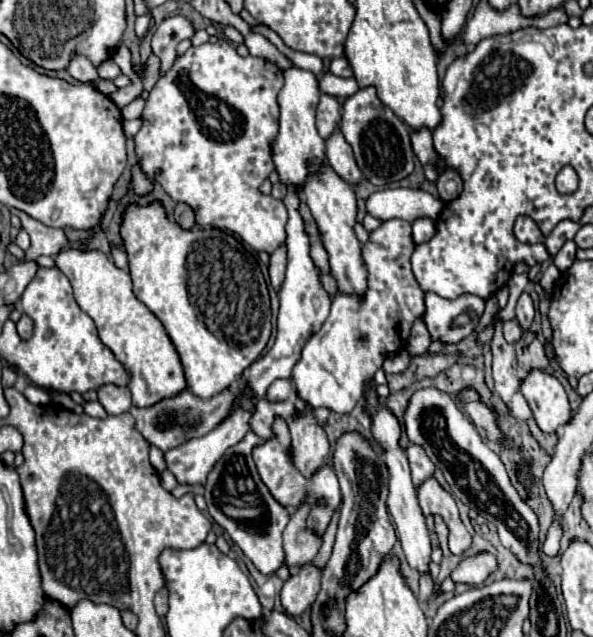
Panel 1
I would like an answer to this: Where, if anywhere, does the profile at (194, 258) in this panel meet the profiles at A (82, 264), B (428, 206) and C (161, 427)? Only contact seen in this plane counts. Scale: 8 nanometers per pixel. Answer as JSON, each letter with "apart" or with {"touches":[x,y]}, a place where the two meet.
{"A":{"touches":[162,326]},"B":"apart","C":{"touches":[210,397]}}

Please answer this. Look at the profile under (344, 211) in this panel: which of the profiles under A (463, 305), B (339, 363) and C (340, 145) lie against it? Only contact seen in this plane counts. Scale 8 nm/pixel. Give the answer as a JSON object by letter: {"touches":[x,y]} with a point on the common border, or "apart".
{"A":"apart","B":{"touches":[366,280]},"C":{"touches":[337,174]}}

